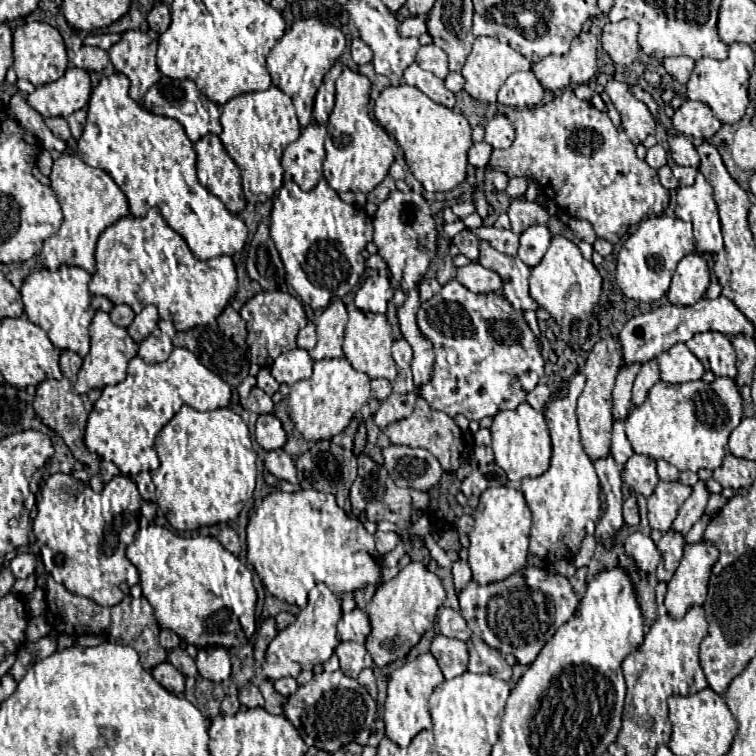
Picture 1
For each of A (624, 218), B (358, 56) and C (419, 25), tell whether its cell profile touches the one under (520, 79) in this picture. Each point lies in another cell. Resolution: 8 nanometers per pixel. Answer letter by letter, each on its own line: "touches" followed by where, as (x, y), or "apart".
A: touches (522, 108)
B: apart
C: apart

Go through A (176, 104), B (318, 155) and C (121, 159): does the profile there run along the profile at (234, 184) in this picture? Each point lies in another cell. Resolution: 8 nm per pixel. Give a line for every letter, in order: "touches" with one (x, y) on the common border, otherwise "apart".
A: touches (205, 135)
B: apart
C: touches (206, 187)

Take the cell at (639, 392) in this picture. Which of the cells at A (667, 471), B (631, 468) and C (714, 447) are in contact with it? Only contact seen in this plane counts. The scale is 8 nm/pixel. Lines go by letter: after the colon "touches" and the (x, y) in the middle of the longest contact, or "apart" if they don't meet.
A: apart
B: apart
C: touches (647, 393)

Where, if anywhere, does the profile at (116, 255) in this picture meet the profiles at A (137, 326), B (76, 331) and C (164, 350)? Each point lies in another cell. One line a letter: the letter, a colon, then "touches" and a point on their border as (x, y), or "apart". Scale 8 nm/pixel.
A: touches (154, 306)
B: touches (88, 286)
C: touches (171, 321)

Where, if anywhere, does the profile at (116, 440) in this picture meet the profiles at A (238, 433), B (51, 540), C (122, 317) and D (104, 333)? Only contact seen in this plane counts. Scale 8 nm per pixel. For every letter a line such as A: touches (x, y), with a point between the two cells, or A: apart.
A: touches (177, 412)
B: touches (125, 474)
C: apart
D: touches (125, 376)

